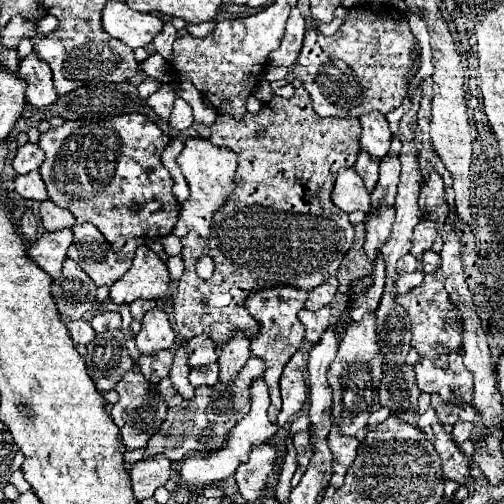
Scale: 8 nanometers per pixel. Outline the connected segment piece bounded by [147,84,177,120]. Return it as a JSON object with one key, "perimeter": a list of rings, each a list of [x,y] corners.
{"perimeter":[[[163,84],[155,94],[151,94],[151,96],[147,98],[147,106],[151,106],[161,118],[167,120],[169,114],[171,114],[171,110],[173,110],[175,98],[177,98],[175,90],[173,90],[169,84]]]}

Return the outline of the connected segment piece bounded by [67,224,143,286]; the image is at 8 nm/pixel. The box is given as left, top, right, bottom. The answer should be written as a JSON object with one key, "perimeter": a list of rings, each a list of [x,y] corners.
{"perimeter":[[[75,224],[71,230],[73,244],[69,246],[67,256],[91,276],[95,286],[111,286],[117,278],[121,278],[129,270],[137,246],[143,242],[131,238],[125,242],[121,252],[113,252],[105,236],[91,224]]]}

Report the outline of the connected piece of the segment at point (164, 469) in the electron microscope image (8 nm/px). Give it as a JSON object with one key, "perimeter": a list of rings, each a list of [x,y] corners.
{"perimeter":[[[163,454],[135,462],[129,470],[135,498],[137,500],[153,498],[155,490],[159,486],[165,486],[165,482],[169,480],[169,472],[171,472],[171,462]]]}

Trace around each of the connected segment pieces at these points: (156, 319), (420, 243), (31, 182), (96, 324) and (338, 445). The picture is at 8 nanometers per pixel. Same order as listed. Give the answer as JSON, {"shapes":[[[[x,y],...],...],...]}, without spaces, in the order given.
{"shapes":[[[[153,308],[145,314],[141,322],[141,332],[135,336],[135,344],[141,354],[153,354],[163,348],[171,348],[175,342],[175,332],[163,310]]],[[[421,220],[413,232],[413,248],[411,248],[411,254],[421,260],[423,258],[423,252],[431,250],[431,244],[437,236],[437,230],[435,230],[435,222],[431,220]]],[[[33,170],[29,174],[23,174],[23,176],[17,176],[15,178],[15,190],[27,200],[37,200],[37,202],[47,200],[45,184],[43,184],[43,180],[41,180],[37,170]]],[[[103,312],[91,320],[95,332],[107,332],[111,328],[121,328],[121,314],[119,312]]],[[[333,422],[333,428],[329,432],[329,448],[333,452],[333,476],[331,484],[339,488],[343,484],[343,476],[349,468],[349,464],[355,460],[359,440],[355,436],[345,436],[339,426]]]]}

